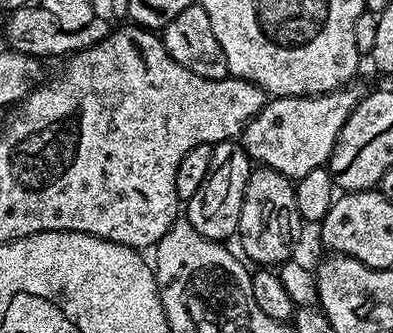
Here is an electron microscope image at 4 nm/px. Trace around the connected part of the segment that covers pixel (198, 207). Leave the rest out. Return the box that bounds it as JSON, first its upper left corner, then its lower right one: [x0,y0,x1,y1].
[185,140,253,242]

